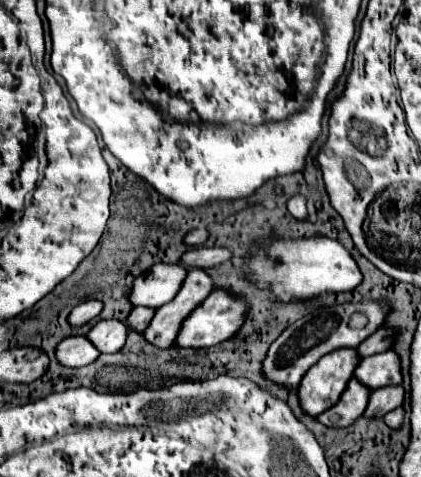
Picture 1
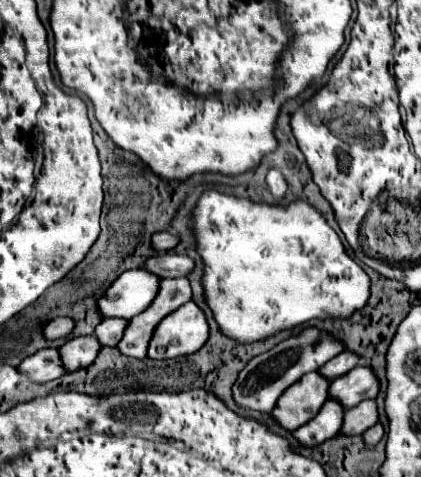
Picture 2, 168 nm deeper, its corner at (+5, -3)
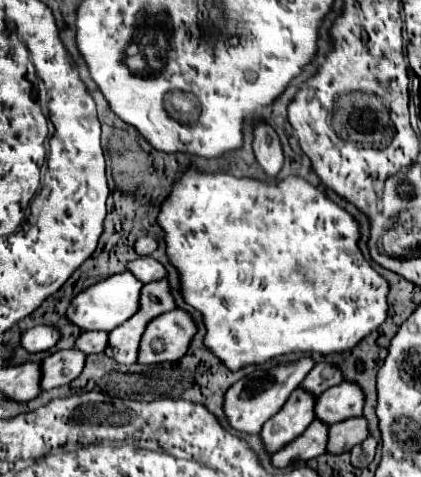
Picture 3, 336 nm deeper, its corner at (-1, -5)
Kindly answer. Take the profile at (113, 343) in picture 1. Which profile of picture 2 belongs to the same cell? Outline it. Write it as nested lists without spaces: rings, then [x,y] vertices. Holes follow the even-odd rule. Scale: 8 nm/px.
[[[78,336],[68,340],[60,348],[60,354],[62,354],[62,362],[66,370],[74,372],[78,368],[90,366],[96,360],[100,350],[102,350],[102,344],[98,344],[96,336]]]

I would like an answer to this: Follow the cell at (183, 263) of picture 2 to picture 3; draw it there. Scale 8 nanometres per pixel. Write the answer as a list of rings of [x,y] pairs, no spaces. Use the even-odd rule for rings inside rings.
[[[150,256],[136,258],[136,260],[128,262],[126,268],[128,268],[128,272],[132,272],[144,284],[154,282],[154,280],[160,280],[160,278],[166,278],[166,270],[160,266],[160,262],[156,262]]]

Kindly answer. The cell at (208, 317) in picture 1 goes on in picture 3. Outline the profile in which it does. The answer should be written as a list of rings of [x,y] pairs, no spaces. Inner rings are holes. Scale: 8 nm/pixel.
[[[170,310],[160,314],[146,326],[138,348],[140,364],[158,364],[178,360],[186,354],[188,344],[196,332],[196,324],[184,310]]]

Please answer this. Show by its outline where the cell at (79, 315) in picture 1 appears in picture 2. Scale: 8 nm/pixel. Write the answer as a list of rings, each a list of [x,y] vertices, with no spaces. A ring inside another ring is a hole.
[[[54,318],[46,324],[44,328],[44,338],[48,340],[58,340],[58,338],[66,338],[70,332],[74,330],[74,320],[72,318]]]

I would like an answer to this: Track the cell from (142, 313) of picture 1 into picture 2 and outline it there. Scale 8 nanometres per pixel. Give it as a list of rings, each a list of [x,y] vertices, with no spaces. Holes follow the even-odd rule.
[[[104,318],[102,324],[98,324],[94,334],[102,346],[116,346],[120,342],[120,336],[124,336],[126,326],[128,320],[124,318]]]

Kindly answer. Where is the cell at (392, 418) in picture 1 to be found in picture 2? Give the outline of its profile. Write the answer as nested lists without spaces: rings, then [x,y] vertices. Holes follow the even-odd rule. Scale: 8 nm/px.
[[[378,422],[378,424],[374,424],[372,428],[368,428],[364,434],[362,434],[362,438],[364,438],[364,442],[366,444],[370,444],[370,446],[374,446],[374,444],[378,444],[380,442],[380,438],[384,436],[384,426]]]

